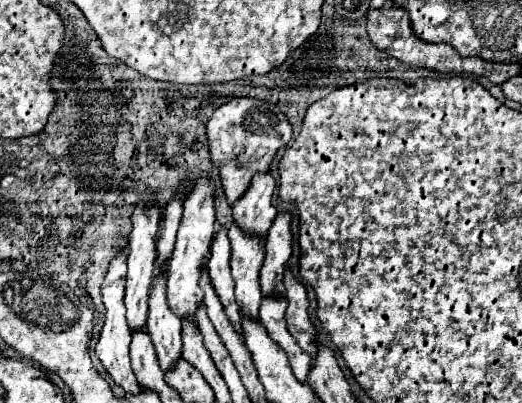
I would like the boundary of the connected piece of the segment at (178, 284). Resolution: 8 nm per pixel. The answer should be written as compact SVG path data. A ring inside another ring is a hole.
M201 178L195 186L195 190L187 196L183 204L183 218L179 224L179 234L175 242L173 256L169 260L167 268L167 302L171 306L171 312L179 316L181 320L195 322L195 310L203 306L203 290L199 286L201 268L205 260L209 258L211 238L215 238L215 208L213 208L213 184L205 178Z

